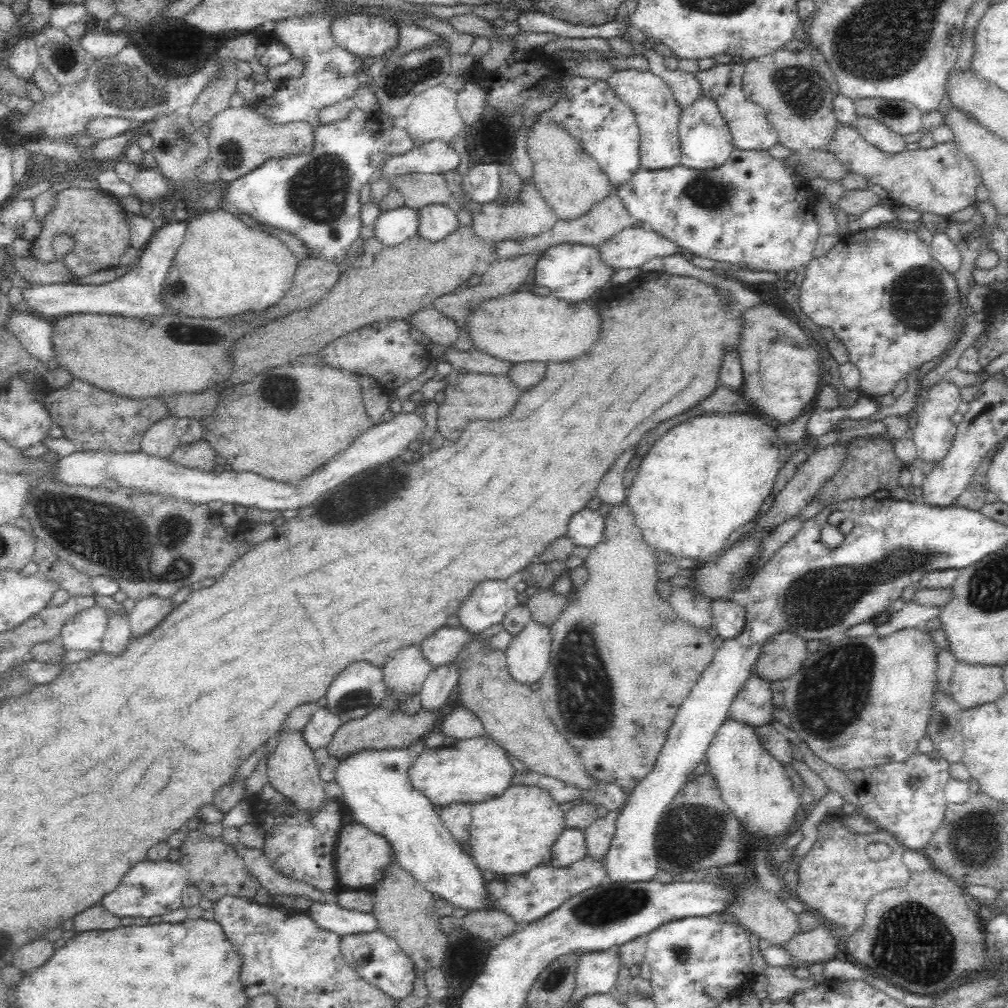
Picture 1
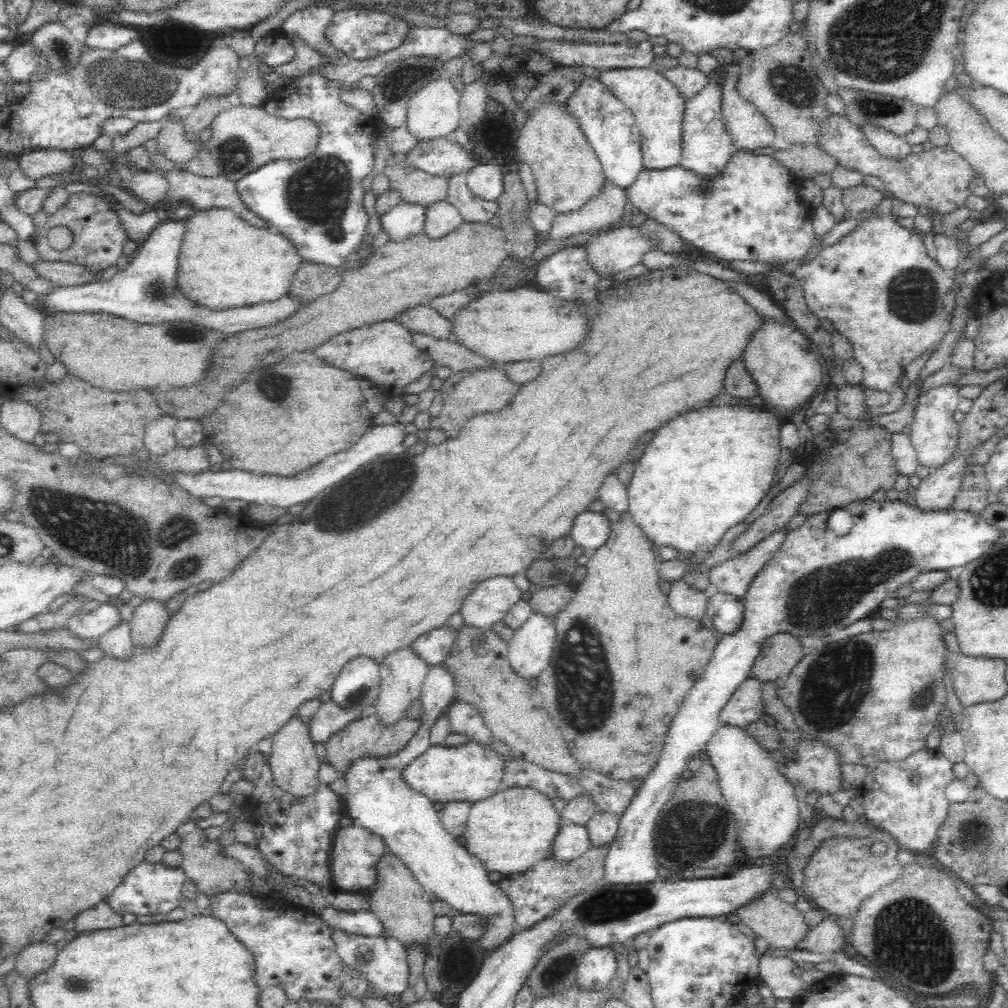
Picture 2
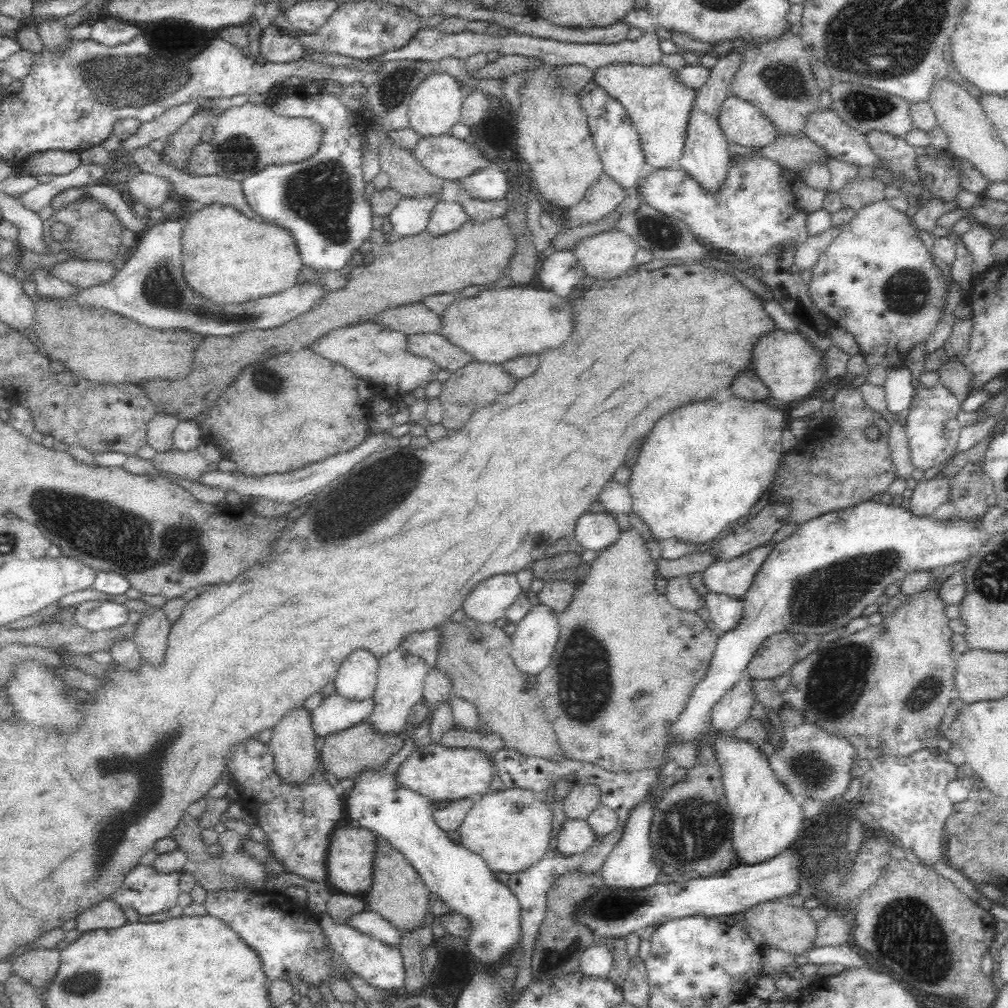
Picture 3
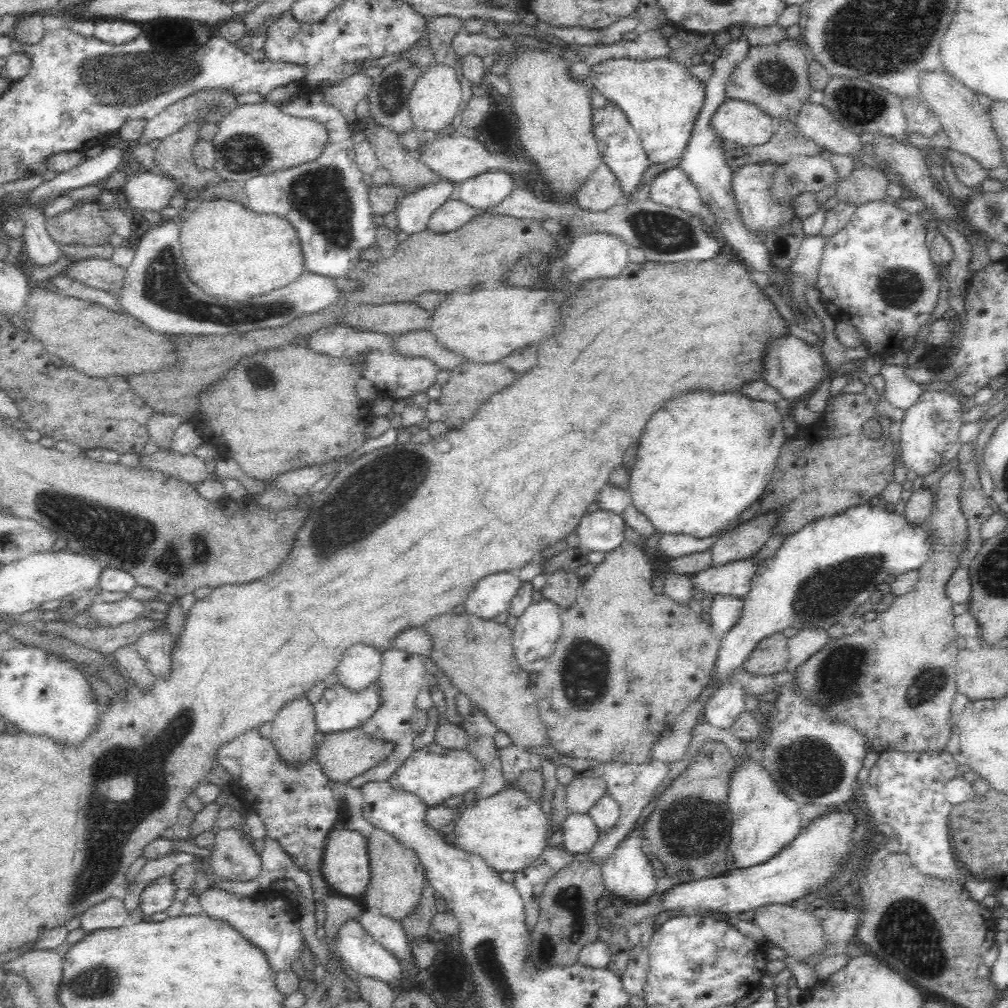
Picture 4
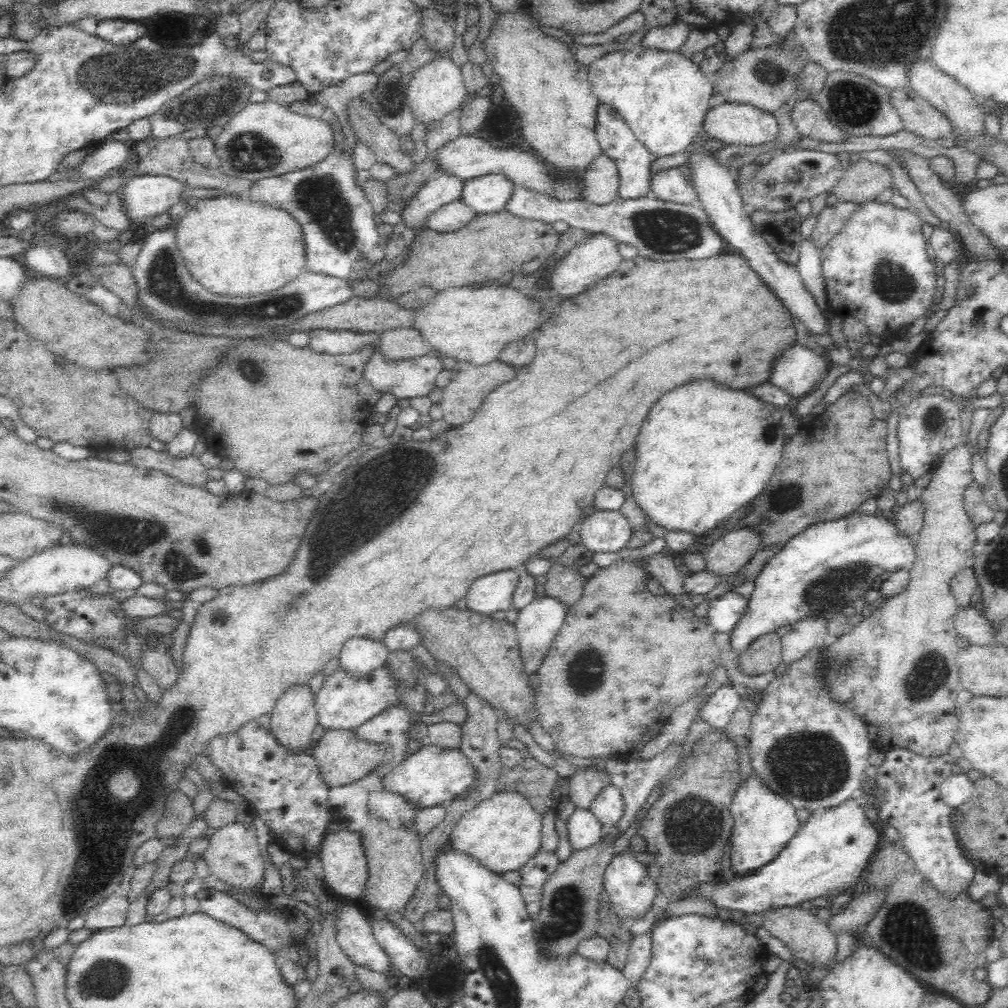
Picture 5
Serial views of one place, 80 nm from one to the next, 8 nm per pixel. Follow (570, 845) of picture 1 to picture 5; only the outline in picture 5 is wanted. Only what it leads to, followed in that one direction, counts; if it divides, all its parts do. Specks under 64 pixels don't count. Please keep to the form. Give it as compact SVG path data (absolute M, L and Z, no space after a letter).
M576 808L566 822L573 849L593 846L602 838L605 828L589 808Z

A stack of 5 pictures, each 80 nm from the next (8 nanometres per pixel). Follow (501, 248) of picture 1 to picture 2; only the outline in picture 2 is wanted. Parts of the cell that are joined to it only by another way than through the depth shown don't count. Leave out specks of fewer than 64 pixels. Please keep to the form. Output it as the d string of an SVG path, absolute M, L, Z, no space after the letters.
M605 180L602 186L576 210L555 213L553 228L547 238L568 238L574 234L610 232L610 224L626 218L624 207L628 201L626 190L612 181Z

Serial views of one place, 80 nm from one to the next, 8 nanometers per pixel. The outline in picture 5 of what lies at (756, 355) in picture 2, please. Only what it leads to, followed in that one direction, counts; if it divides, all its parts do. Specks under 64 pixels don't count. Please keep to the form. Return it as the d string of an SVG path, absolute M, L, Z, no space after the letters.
M796 343L794 348L786 350L784 356L776 362L769 382L777 387L782 387L790 396L802 398L818 387L818 384L830 370L830 366L831 363L823 354L816 352L815 349Z

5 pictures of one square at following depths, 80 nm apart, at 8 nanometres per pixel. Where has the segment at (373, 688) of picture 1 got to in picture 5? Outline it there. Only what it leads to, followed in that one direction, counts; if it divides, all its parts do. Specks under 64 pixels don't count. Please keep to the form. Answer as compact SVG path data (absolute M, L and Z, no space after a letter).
M352 637L342 643L339 664L352 675L360 676L386 663L390 652L383 639Z

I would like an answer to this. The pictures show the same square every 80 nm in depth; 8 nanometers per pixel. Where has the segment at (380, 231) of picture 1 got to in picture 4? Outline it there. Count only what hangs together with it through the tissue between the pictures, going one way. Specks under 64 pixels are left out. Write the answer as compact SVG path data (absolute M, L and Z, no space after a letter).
M438 177L409 192L395 208L399 222L397 232L410 236L427 229L427 222L433 212L452 198L456 183L446 177Z

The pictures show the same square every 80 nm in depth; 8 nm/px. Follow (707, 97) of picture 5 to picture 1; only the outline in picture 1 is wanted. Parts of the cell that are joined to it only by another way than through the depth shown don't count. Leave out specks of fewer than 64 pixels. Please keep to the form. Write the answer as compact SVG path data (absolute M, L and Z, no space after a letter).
M649 68L614 71L605 81L634 111L640 129L640 166L658 170L680 165L682 151L678 126L683 108L677 103L670 85Z

